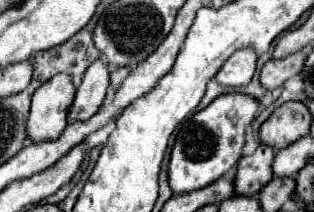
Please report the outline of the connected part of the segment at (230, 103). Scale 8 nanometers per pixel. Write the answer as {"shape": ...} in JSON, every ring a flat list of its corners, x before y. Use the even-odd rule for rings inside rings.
{"shape":[[240,93,220,95,206,109,192,115,182,123,168,163,168,183,174,195,208,187,224,173,228,173,240,159,244,147,246,127,252,123,258,111,258,101]]}

